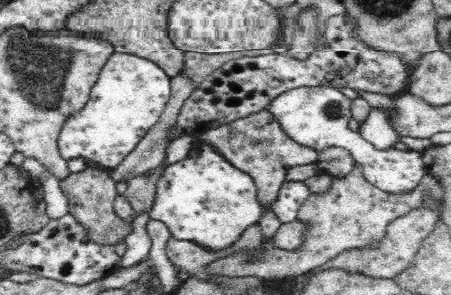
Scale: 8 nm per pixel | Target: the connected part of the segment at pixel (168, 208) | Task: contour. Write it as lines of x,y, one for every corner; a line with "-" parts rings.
198,142
184,159
164,168
162,176
156,182
156,198
154,198
149,217
163,222
174,238
194,241
204,249
217,251
236,242
244,229
252,223
259,222
262,213
263,206
257,198
257,188
252,177
248,176
247,172
232,166
211,146

